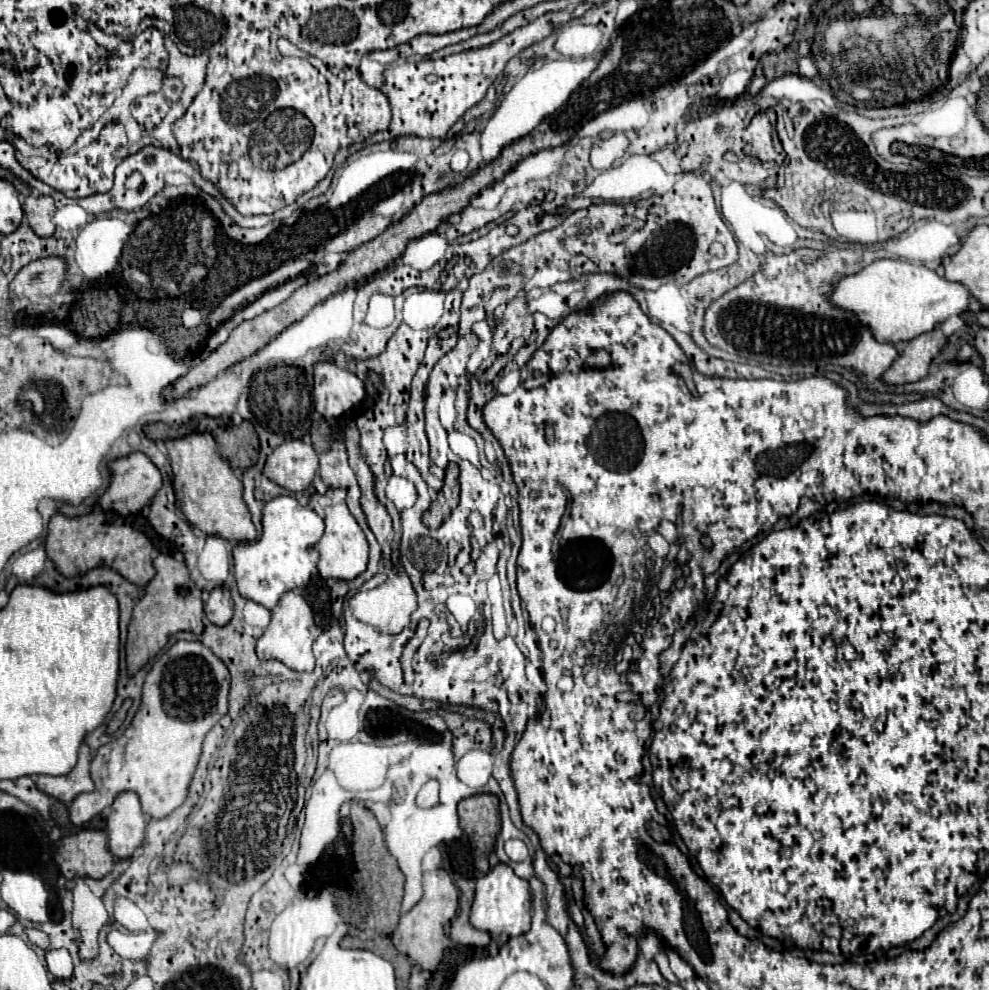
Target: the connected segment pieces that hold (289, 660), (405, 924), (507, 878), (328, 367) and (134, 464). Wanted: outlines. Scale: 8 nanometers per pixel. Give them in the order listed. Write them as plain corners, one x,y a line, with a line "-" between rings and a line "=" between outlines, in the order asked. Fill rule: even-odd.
288,591
282,595
276,609
272,609
272,621
258,639
256,653
260,659
276,659
282,661
286,667
294,671
312,671
314,669
314,655
312,655
312,643
316,637
316,623
310,605
300,593
=
444,869
424,873
422,899
406,915
400,917
400,923
392,933
392,941
396,949
408,955
410,959
414,959
414,963
418,963
422,969
434,971
444,951
444,925
456,915
456,909
458,909
458,889
448,877
448,873
=
498,863
484,877
476,881
476,897
470,911
472,927
488,933
506,933
510,937
522,935
530,929
530,887
528,881
520,879
510,865
=
332,361
314,367
314,407
326,419
340,417
364,399
364,383
=
136,451
128,457
116,459
110,463
112,469
112,483
106,489
106,493
100,497
100,507
104,511
114,511
118,515
132,515
132,513
140,513
156,495
156,491
162,487
162,475
158,471
158,467
150,461
148,455
-
128,499
128,503
126,503

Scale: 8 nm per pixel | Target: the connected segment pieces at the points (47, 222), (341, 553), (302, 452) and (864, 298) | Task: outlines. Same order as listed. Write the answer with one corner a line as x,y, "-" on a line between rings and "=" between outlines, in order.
30,195
24,201
24,213
28,217
30,227
34,229
34,233
38,237
50,237
54,233
54,229
56,229
54,221
52,221
54,211
56,211
56,207
54,207
52,197
44,197
44,195
32,197
=
328,489
326,495
312,495
310,503
308,503
326,523
326,531
322,535
322,539
316,543
316,551
320,553
320,561
318,561
318,571
324,579
344,579
350,581
354,577
358,577
368,563
368,543
366,537
358,525
358,521
354,519
354,515
348,511
346,505
346,489
=
294,439
276,447
264,465
264,475
288,491
304,491
318,471
318,455
312,445
=
880,259
860,273
844,277
830,295
830,301
840,309
856,313
860,321
870,327
876,341
898,343
928,333
948,317
964,313
972,295
962,283
948,281
922,263

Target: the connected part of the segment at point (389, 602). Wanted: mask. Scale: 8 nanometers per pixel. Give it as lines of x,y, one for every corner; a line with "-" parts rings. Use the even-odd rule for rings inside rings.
390,577
382,587
376,587
368,593
356,593
350,597
348,601
352,615
362,621
372,625
378,633
386,633
386,635
396,635
400,633
408,623
410,623
410,615
416,611
416,593
412,589
412,583
406,577

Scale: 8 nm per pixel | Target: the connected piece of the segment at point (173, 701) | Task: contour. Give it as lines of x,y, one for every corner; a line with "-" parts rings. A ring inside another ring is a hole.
178,641
158,657
146,675
142,703
130,727
114,741
102,745
92,759
96,789
82,793
70,805
70,820
82,826
102,809
110,807
116,795
132,789
140,795
144,813
162,819
182,805
190,779
196,771
204,735
228,711
230,673
226,665
200,641

